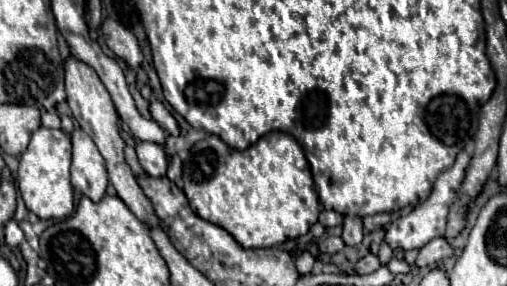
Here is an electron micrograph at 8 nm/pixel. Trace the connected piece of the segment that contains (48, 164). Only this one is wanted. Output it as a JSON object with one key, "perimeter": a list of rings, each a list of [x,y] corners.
{"perimeter":[[[40,126],[32,134],[26,152],[20,156],[18,178],[16,178],[26,208],[38,214],[42,220],[48,218],[62,220],[70,216],[75,209],[74,194],[70,184],[70,150],[72,150],[70,138],[60,130],[55,131]]]}

